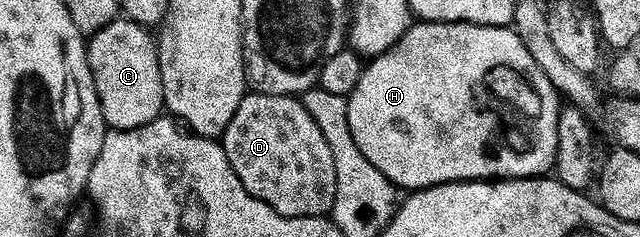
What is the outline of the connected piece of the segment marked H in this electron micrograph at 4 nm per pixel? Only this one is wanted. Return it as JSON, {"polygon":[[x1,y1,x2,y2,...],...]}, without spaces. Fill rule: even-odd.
{"polygon":[[416,21,401,35,401,37,399,37,397,44,393,44,383,54,378,54,376,58,370,59,370,61,364,65,361,76,353,88,353,92,347,95,346,100,347,111,349,112,349,132,353,132,353,141,357,143,357,148,361,148,362,154,369,160,369,164,373,164,373,168,380,170,396,188,403,189,404,186,404,191,407,192,424,190,426,186,439,186,442,182,487,180,492,176,543,176,555,165,555,157,557,156,557,120,559,119,559,112,561,109,561,95,559,91,553,88,549,76,545,76,545,72,541,72,537,60,533,60,533,56,529,56,529,51,525,48,525,44,521,44,521,36,517,36,517,32,511,26,476,26,473,22]]}

